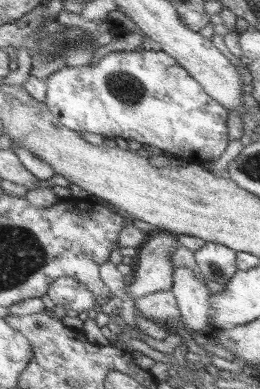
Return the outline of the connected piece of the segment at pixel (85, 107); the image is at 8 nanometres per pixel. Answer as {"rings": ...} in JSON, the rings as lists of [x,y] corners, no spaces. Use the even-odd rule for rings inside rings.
{"rings":[[[143,48],[141,52],[109,52],[99,62],[91,62],[81,68],[61,68],[53,72],[45,80],[45,100],[43,104],[47,110],[59,120],[61,126],[75,130],[75,132],[89,132],[101,134],[103,138],[123,138],[135,140],[141,146],[151,146],[161,150],[163,154],[169,152],[173,158],[183,160],[187,164],[207,166],[209,162],[217,160],[221,152],[227,148],[227,110],[209,98],[199,82],[195,82],[173,58],[165,52],[153,52]]]}

